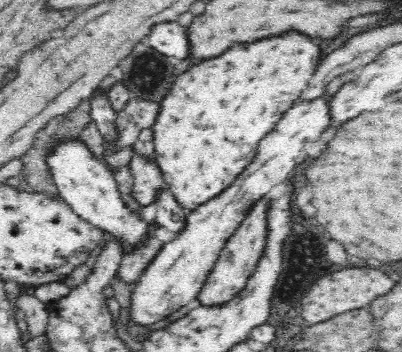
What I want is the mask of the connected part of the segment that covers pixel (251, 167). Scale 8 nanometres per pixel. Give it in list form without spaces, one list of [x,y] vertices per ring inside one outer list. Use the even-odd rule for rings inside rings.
[[[325,93],[316,98],[297,101],[283,113],[275,129],[259,142],[255,159],[237,177],[237,181],[225,189],[222,195],[213,197],[194,212],[187,213],[183,229],[175,239],[163,243],[152,263],[142,271],[132,287],[129,309],[132,325],[147,328],[153,323],[165,321],[191,301],[197,301],[225,242],[235,233],[235,228],[243,221],[250,205],[277,183],[288,182],[297,164],[309,163],[303,145],[308,141],[317,141],[321,133],[333,126],[334,119],[329,108],[331,99]]]

